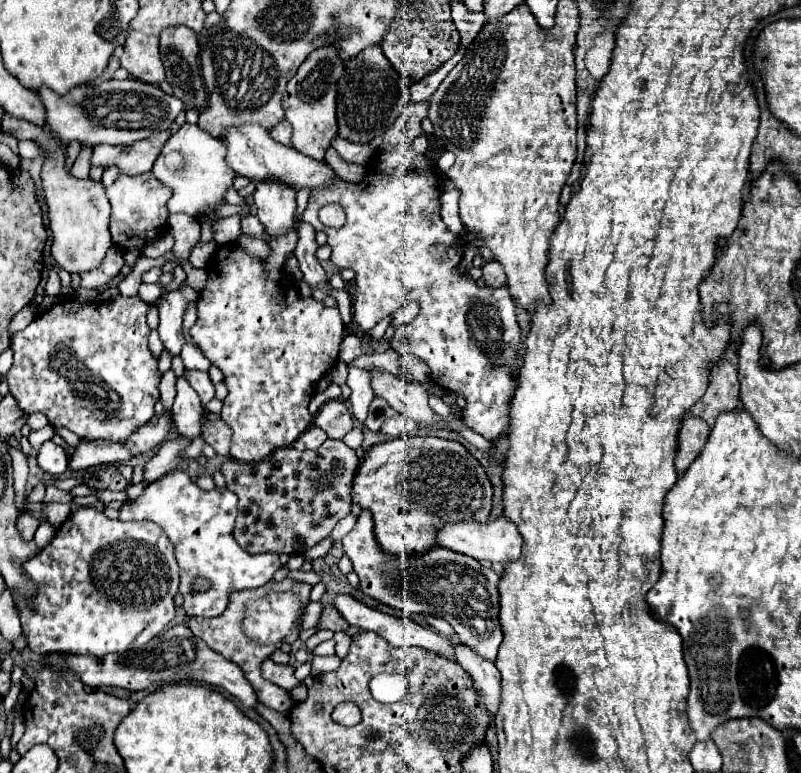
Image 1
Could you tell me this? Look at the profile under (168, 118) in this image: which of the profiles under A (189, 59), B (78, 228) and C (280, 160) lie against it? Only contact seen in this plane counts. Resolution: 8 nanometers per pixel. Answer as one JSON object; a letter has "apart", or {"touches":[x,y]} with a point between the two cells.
{"A":{"touches":[180,99]},"B":{"touches":[54,135]},"C":"apart"}

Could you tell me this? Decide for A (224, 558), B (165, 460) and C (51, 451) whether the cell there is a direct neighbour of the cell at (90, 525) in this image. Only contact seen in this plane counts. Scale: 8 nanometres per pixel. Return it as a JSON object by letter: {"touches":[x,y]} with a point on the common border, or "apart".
{"A":{"touches":[168,539]},"B":"apart","C":"apart"}

